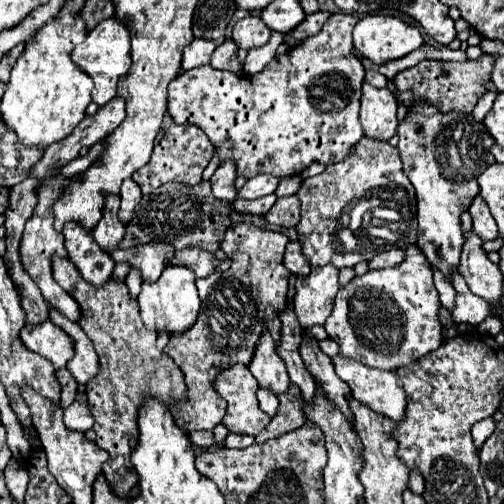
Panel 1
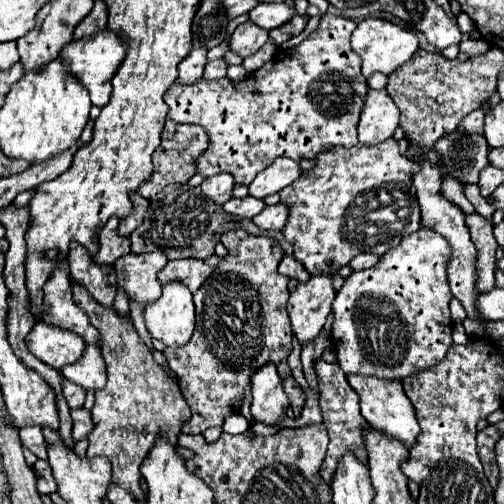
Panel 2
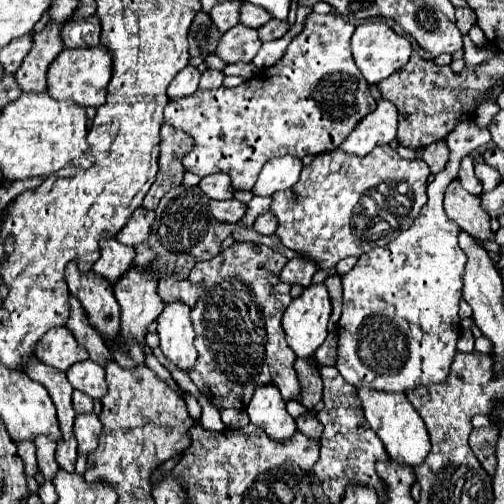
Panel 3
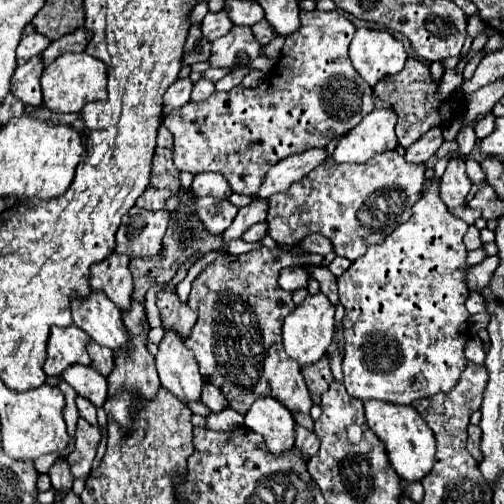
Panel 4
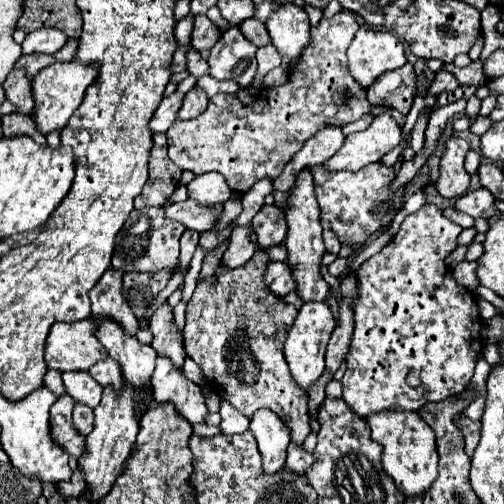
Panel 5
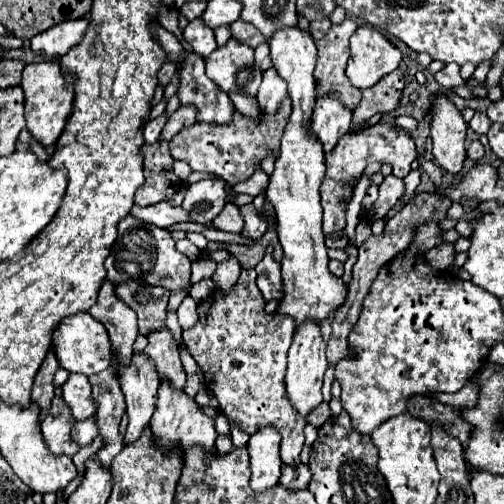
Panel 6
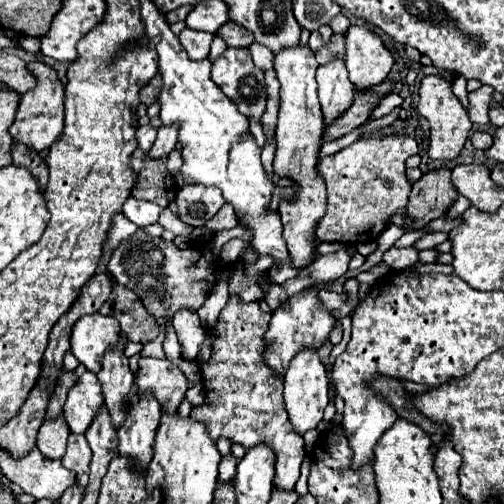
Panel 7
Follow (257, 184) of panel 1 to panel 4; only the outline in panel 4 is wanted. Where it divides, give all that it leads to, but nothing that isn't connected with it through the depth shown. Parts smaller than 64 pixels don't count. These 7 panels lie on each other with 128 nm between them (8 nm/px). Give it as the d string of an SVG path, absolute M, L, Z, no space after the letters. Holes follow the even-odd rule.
M310 148L306 152L280 160L274 168L270 168L270 172L264 178L264 184L260 186L256 196L270 198L272 194L288 190L294 182L302 180L308 172L312 172L316 166L320 166L326 158L328 158L326 148Z

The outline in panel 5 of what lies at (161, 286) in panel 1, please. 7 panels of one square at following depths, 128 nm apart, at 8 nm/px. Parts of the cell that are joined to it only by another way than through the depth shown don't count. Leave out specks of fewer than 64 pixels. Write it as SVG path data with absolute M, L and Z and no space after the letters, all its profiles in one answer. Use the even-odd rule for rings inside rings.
M158 356L156 360L156 370L152 376L152 396L156 404L174 404L178 414L182 414L192 426L206 422L208 410L200 386L188 380L164 356Z

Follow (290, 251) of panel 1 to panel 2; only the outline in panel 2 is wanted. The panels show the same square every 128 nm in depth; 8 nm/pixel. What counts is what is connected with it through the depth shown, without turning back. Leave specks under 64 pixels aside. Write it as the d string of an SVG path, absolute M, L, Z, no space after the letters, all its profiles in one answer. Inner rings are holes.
M284 256L282 258L282 262L278 266L278 272L284 274L284 276L288 276L288 278L294 278L298 282L308 282L308 278L310 278L310 274L306 272L306 268L298 260L294 260L292 256Z

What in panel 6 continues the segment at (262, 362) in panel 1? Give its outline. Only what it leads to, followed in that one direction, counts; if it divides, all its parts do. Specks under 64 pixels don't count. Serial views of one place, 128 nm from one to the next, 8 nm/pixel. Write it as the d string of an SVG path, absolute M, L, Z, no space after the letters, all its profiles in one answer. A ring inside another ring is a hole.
M264 428L250 436L248 442L250 456L250 488L260 494L278 484L282 460L280 460L280 434L276 428Z

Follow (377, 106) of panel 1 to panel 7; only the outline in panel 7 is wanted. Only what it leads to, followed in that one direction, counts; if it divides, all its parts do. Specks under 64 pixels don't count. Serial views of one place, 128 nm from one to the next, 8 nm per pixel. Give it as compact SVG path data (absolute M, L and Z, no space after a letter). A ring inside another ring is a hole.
M386 136L356 140L344 150L322 158L318 174L326 184L326 214L316 228L316 240L356 246L376 240L396 214L412 224L412 216L406 210L412 192L412 182L406 176L406 160L414 154L418 154L414 138Z

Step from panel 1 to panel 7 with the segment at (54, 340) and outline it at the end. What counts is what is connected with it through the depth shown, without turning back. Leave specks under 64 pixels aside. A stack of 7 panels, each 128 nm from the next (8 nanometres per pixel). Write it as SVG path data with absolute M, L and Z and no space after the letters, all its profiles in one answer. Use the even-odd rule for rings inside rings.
M100 312L88 314L74 324L70 350L80 364L84 364L90 372L96 374L100 372L104 352L112 344L118 344L120 336L120 322L114 316L104 316Z

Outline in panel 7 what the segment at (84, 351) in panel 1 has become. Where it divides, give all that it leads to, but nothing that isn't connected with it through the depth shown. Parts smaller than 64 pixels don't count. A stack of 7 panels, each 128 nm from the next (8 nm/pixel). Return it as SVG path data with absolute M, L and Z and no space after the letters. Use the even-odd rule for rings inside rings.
M84 372L70 388L68 400L64 404L64 418L70 426L70 432L84 434L92 420L98 416L102 404L104 396L100 392L98 376L92 372Z

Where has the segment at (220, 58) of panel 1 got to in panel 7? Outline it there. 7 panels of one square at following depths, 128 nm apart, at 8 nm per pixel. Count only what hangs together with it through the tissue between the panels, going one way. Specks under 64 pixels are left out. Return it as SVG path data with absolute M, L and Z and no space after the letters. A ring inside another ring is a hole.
M160 126L158 128L158 138L156 138L156 142L154 142L154 146L152 146L152 150L148 154L152 158L160 158L160 156L170 154L174 150L174 146L176 146L176 136L178 136L176 126L174 128L172 126Z

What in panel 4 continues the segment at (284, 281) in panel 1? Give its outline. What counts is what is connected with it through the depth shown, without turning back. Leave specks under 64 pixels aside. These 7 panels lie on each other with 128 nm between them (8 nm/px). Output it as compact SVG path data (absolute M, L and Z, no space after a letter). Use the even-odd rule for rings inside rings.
M258 248L240 256L220 256L192 282L188 306L198 310L198 322L186 344L204 380L208 378L210 384L220 386L236 412L246 414L258 398L270 396L290 412L300 410L302 414L310 414L312 400L300 366L282 348L282 324L294 312L296 304L292 302L292 294L278 286L276 278L284 266L318 266L323 260L318 254L294 256L284 250Z

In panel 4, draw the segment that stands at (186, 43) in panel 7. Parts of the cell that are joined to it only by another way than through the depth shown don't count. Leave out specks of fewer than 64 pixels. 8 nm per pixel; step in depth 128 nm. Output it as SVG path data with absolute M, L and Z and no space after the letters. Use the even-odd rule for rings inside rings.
M208 12L200 24L200 30L208 42L214 42L216 38L228 34L230 28L232 28L232 22L226 16L226 12L216 12L216 14Z

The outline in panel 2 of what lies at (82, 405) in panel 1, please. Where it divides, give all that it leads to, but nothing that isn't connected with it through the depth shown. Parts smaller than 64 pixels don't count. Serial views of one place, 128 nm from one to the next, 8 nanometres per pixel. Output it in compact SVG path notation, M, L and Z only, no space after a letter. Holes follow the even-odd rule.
M78 408L78 410L72 410L72 420L74 420L74 428L72 428L72 434L74 434L74 440L84 440L92 430L94 430L94 422L92 422L92 414L86 410L86 408Z

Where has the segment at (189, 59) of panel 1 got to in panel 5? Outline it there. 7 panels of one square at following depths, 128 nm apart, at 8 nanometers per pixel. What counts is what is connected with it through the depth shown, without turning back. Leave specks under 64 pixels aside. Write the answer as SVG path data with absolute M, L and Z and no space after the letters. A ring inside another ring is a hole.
M174 92L172 96L168 96L168 98L164 98L162 102L160 102L160 106L158 106L158 110L154 112L154 116L152 116L152 120L150 120L150 130L152 130L152 134L162 134L162 132L166 132L170 126L172 126L172 122L176 120L176 112L178 112L178 108L182 106L182 94L178 94L178 92Z

